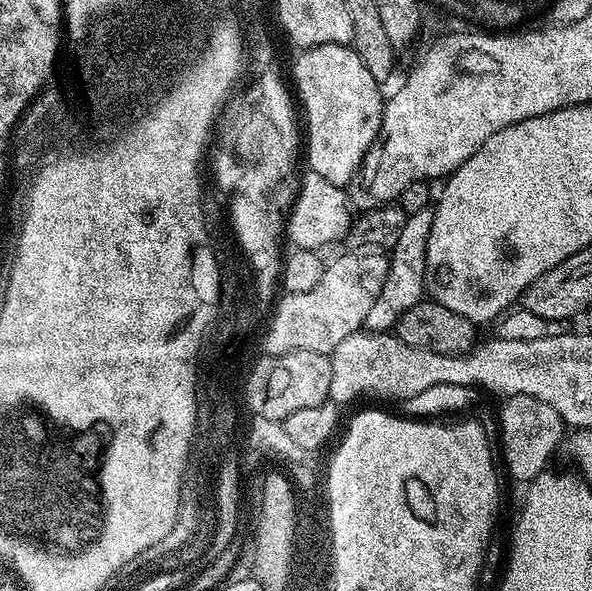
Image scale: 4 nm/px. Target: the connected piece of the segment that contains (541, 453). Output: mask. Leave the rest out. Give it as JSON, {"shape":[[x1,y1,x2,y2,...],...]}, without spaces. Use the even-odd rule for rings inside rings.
{"shape":[[519,394,513,398,504,398,504,407,500,410,500,442,504,445,504,462,508,465,508,474,517,478,521,484,533,482,538,475,549,469,548,461,556,454,556,449,561,449,566,438,566,427,562,416,550,408,550,404,542,404,542,400,534,400,534,396]]}

